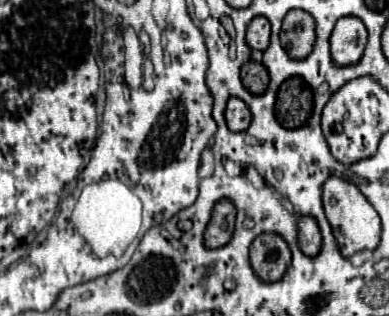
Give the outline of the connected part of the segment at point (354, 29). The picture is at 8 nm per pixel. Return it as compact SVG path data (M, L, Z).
M343 17L337 21L331 33L331 59L337 67L355 65L367 43L367 29L357 17Z

